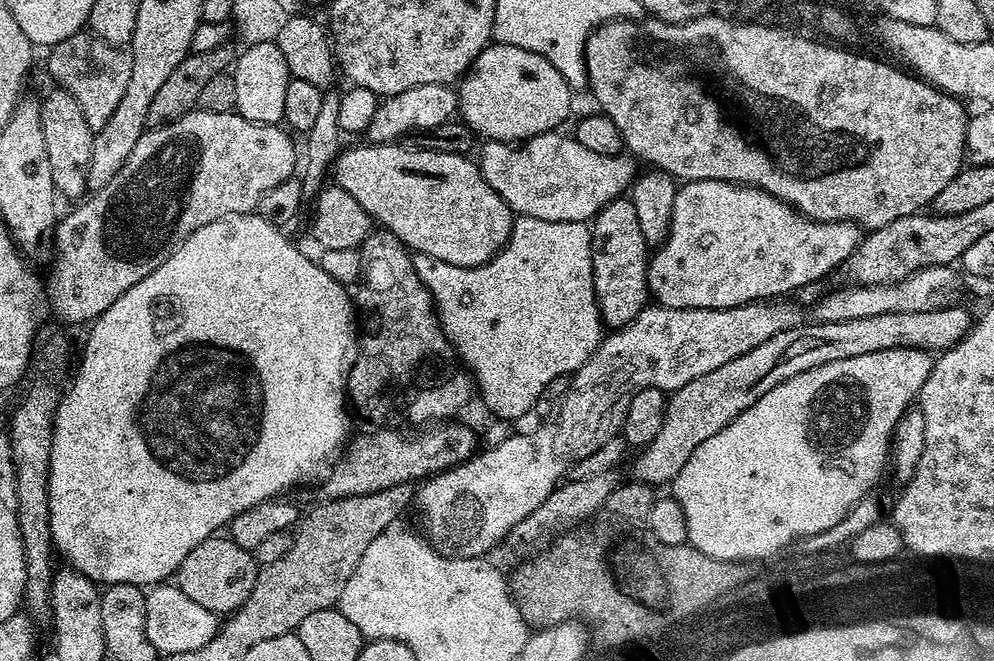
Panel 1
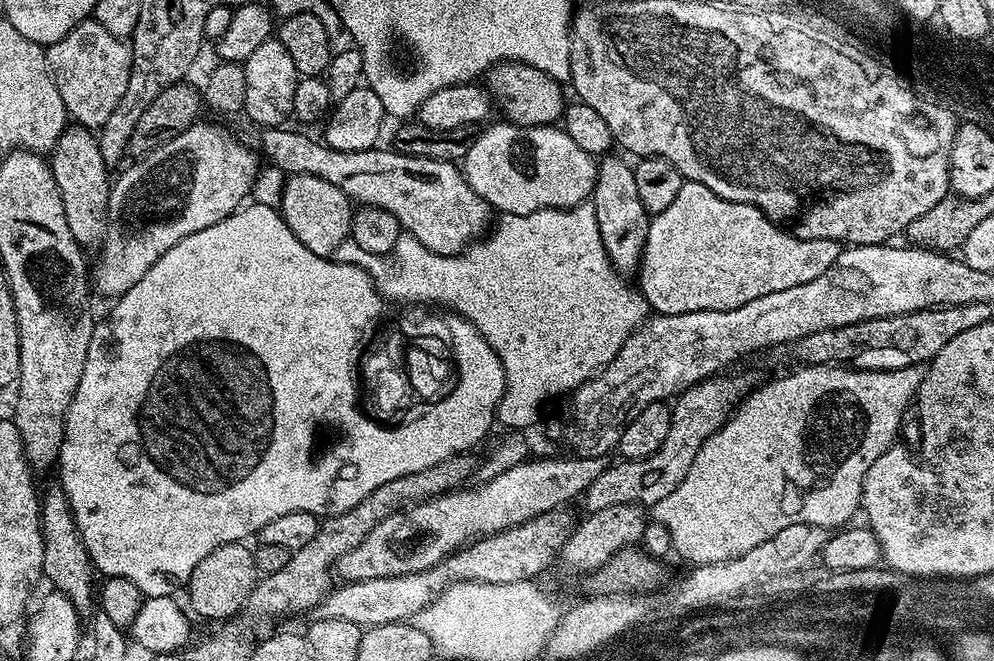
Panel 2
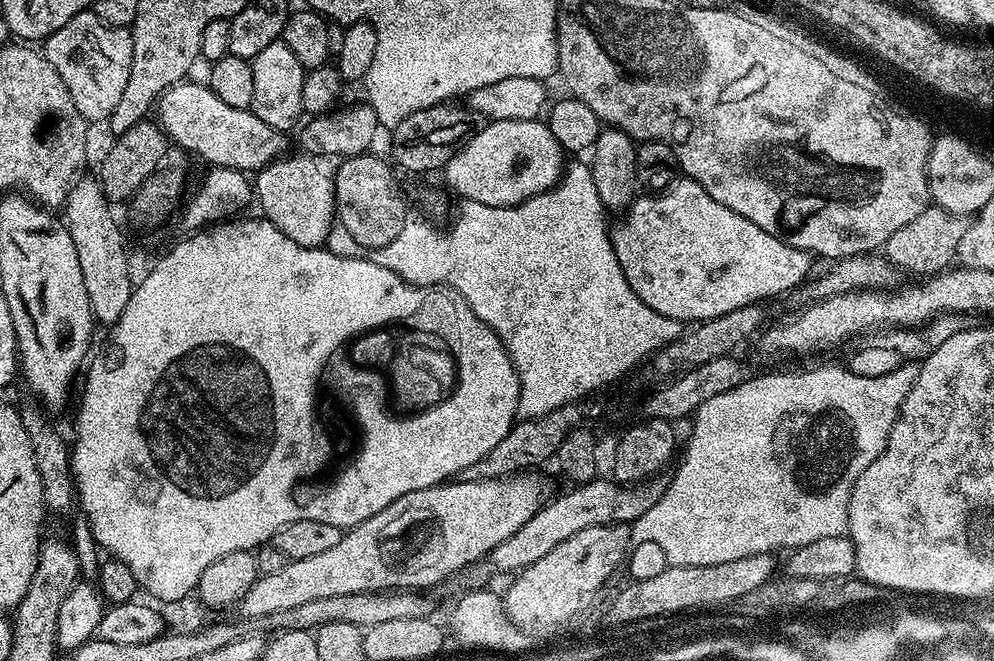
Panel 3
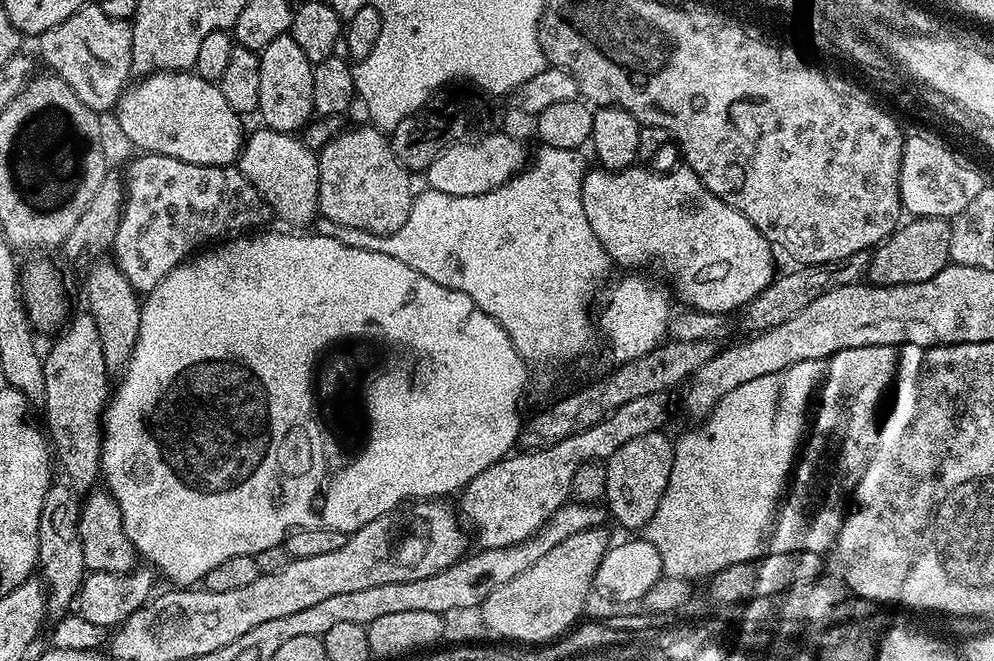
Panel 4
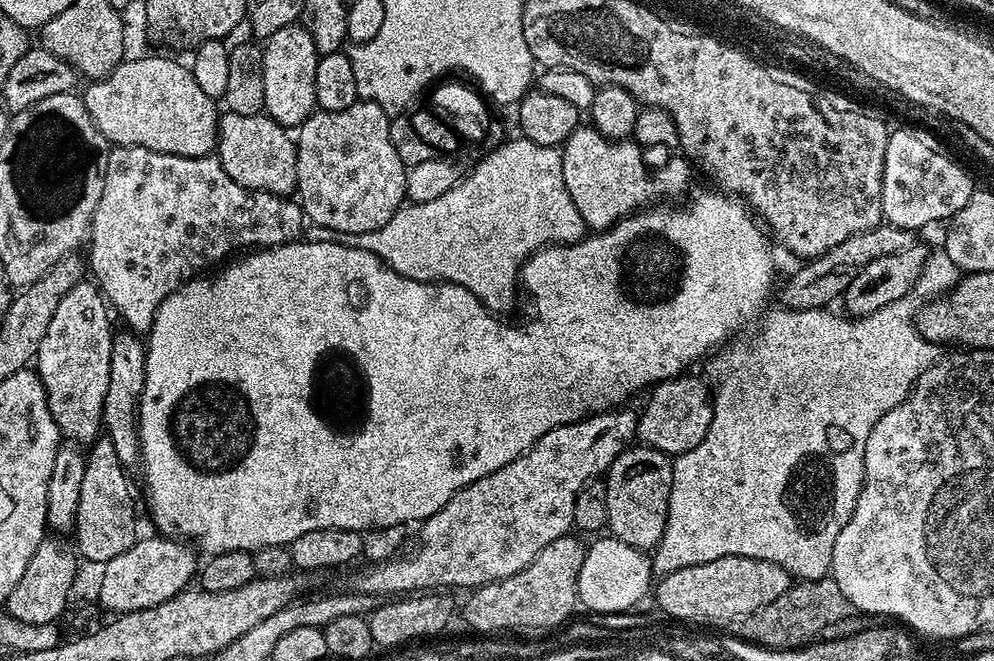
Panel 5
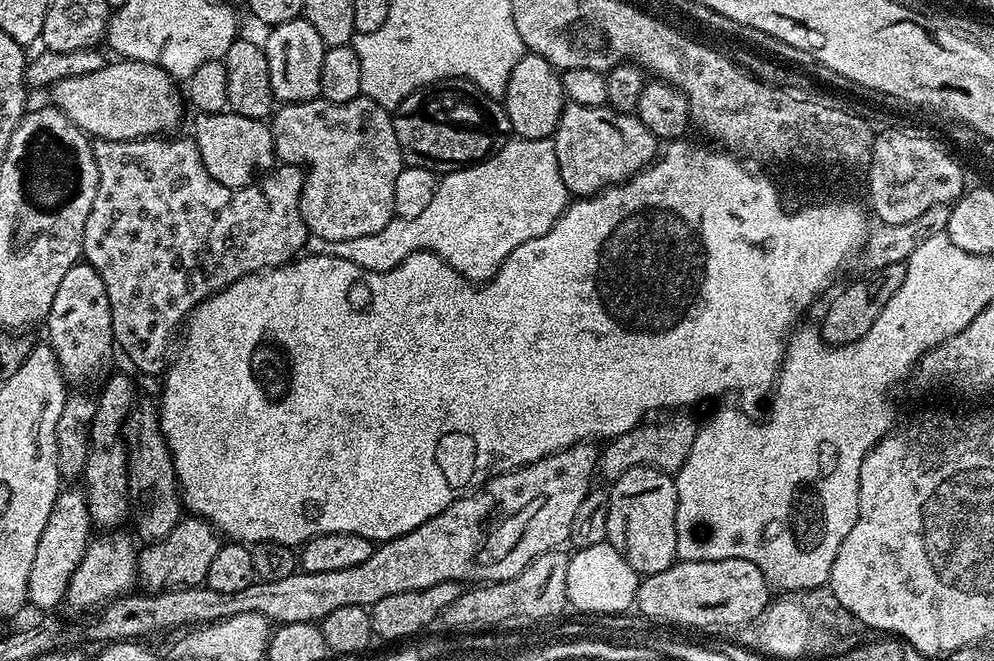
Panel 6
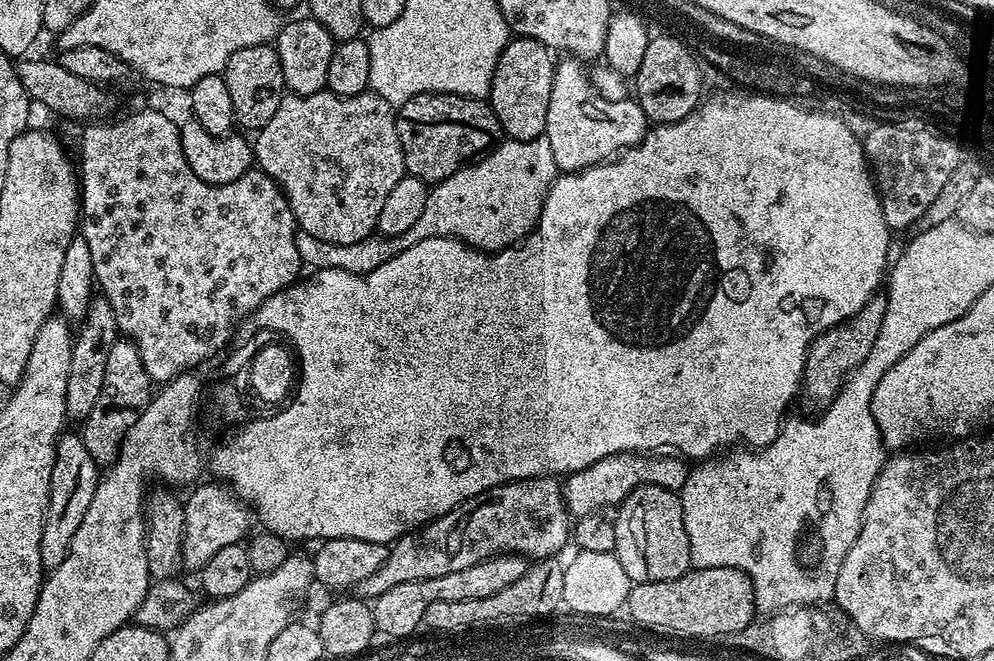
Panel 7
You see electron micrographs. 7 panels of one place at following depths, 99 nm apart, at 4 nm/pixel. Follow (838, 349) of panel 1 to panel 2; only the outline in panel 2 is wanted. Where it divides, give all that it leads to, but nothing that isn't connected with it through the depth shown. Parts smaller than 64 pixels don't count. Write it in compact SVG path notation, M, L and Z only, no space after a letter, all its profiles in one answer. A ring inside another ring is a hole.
M752 372L732 374L717 374L707 380L699 380L694 386L675 397L671 405L670 434L666 434L662 446L650 454L650 458L641 460L621 459L620 464L609 463L594 482L585 490L582 503L588 512L606 510L606 506L619 504L639 504L651 506L662 502L678 487L690 466L694 466L694 458L698 458L698 450L706 438L710 438L719 428L724 427L734 409L757 387L758 379Z

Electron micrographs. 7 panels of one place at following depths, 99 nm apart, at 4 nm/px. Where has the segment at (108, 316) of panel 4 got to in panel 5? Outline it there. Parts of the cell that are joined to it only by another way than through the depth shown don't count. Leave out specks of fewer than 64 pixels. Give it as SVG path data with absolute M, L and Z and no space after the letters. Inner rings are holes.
M120 330L110 346L110 390L106 390L103 431L114 442L121 464L134 465L140 459L140 399L146 382L146 344L137 333Z

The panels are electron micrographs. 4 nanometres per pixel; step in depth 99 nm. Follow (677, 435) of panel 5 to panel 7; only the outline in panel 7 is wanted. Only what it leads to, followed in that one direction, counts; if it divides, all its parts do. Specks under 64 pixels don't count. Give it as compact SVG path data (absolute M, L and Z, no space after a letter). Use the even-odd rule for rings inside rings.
M639 452L610 454L594 462L594 466L586 466L586 470L567 473L562 484L564 505L568 507L569 517L575 518L594 514L594 510L615 509L633 490L643 484L662 486L679 493L689 471L689 465L676 454L641 454Z

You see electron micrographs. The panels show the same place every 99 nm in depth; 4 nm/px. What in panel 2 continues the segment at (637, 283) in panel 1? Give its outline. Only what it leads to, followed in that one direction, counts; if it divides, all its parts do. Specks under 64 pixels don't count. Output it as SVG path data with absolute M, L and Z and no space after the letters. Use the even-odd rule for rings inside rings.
M608 154L599 161L596 169L596 185L590 197L591 203L596 206L598 218L598 234L602 234L602 246L606 246L606 254L616 271L621 274L635 273L640 267L640 256L644 253L644 243L648 233L649 212L644 209L638 198L638 186L634 183L634 167L623 160L623 155Z

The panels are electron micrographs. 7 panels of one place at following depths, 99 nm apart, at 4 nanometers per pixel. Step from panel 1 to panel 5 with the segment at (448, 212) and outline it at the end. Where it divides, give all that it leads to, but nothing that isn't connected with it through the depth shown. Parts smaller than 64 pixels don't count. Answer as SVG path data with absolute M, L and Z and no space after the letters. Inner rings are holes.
M140 56L137 60L125 58L120 61L120 65L108 76L104 76L100 80L91 81L87 87L88 89L82 92L84 105L90 114L90 118L94 118L94 126L98 126L98 130L108 140L109 145L119 146L125 144L126 146L142 146L146 150L165 152L166 154L174 154L175 156L207 156L216 147L216 137L220 131L221 117L221 113L219 111L216 112L216 107L218 108L217 101L208 97L208 95L199 88L198 82L194 82L194 74L187 63L179 64L178 61L171 60L168 56Z

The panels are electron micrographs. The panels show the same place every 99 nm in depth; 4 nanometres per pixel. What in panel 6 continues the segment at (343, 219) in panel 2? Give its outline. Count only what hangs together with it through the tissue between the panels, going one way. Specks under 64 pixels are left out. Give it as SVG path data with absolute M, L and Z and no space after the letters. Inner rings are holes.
M231 110L209 112L195 118L194 143L214 182L222 182L222 186L241 188L267 173L277 163L276 140L272 136L271 127L265 121L246 118Z

